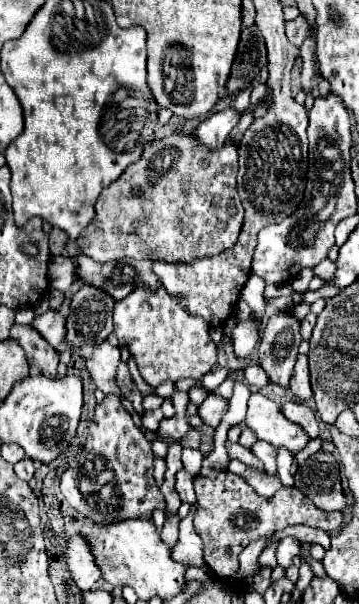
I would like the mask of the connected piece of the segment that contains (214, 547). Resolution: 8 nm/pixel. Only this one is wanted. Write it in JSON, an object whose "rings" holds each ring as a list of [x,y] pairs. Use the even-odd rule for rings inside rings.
{"rings":[[[221,471],[215,481],[199,477],[195,481],[199,511],[193,519],[193,527],[197,535],[203,539],[203,559],[209,565],[213,577],[217,579],[233,579],[239,571],[237,555],[255,539],[263,535],[273,535],[289,525],[311,525],[319,527],[327,533],[333,533],[341,527],[343,515],[341,513],[325,513],[317,509],[313,503],[305,503],[305,495],[299,489],[279,489],[273,499],[259,497],[241,477],[233,475],[231,471]],[[231,547],[231,555],[225,555],[225,549]]]}

